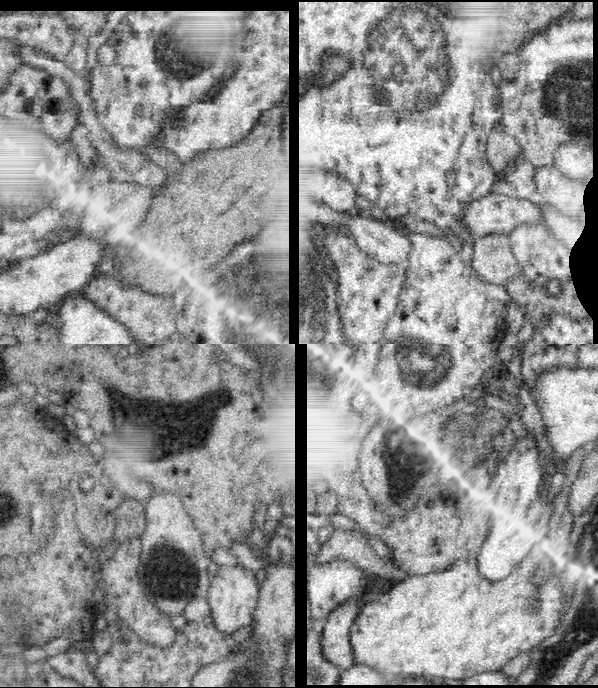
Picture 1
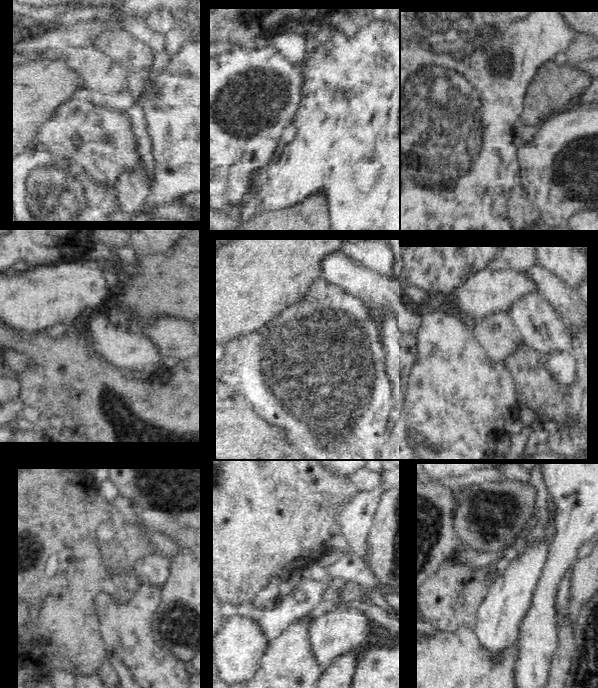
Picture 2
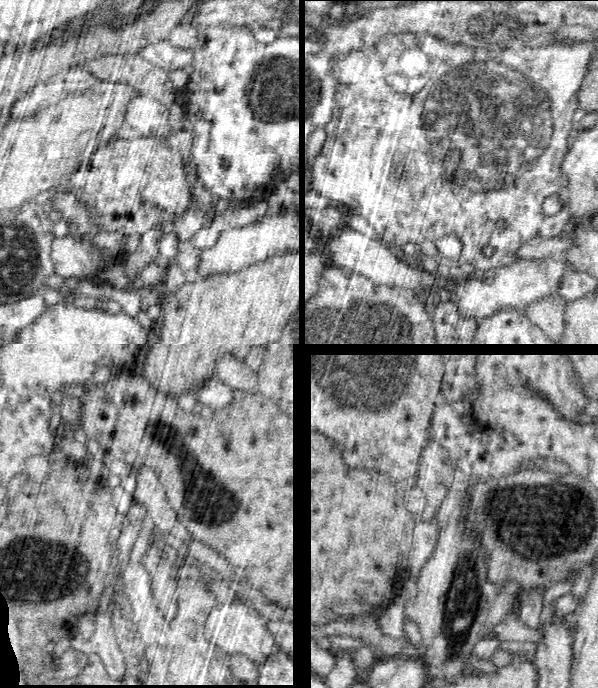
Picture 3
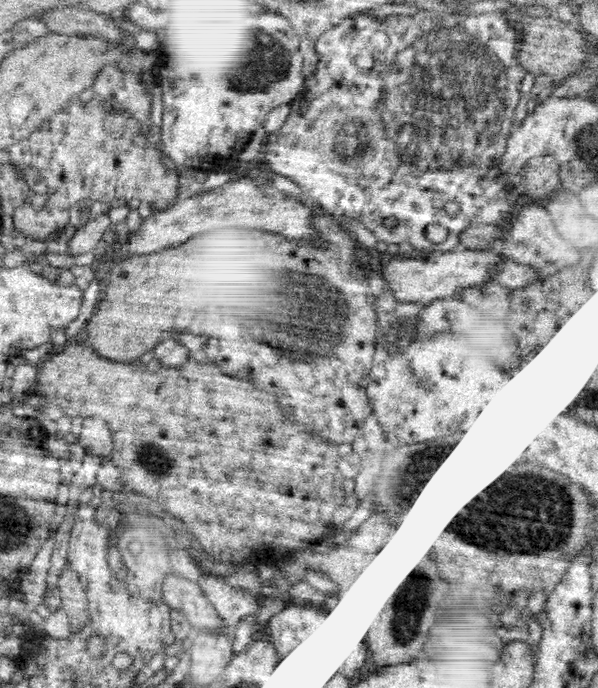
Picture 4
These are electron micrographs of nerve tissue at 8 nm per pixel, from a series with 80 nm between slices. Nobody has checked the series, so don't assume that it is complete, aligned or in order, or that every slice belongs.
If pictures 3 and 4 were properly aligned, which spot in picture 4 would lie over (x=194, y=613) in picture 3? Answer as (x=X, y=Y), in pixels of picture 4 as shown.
(x=142, y=575)

